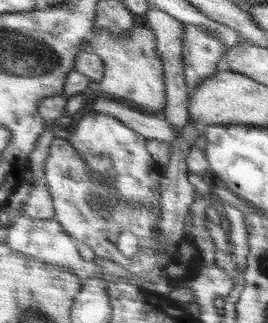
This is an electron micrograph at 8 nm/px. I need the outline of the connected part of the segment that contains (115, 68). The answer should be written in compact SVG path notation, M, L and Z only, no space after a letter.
M145 24L133 29L126 40L114 40L107 32L101 29L94 29L93 39L87 43L85 49L91 51L94 55L98 55L104 61L104 75L99 82L96 82L94 94L109 97L112 99L123 101L124 103L132 102L134 105L152 113L152 116L160 115L163 117L165 106L167 105L166 87L164 85L164 70L161 64L160 55L155 47L155 36Z

